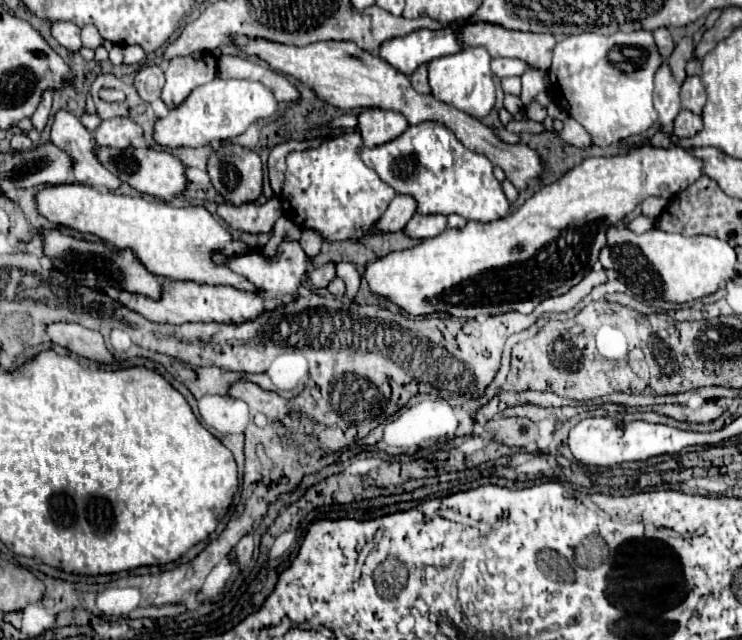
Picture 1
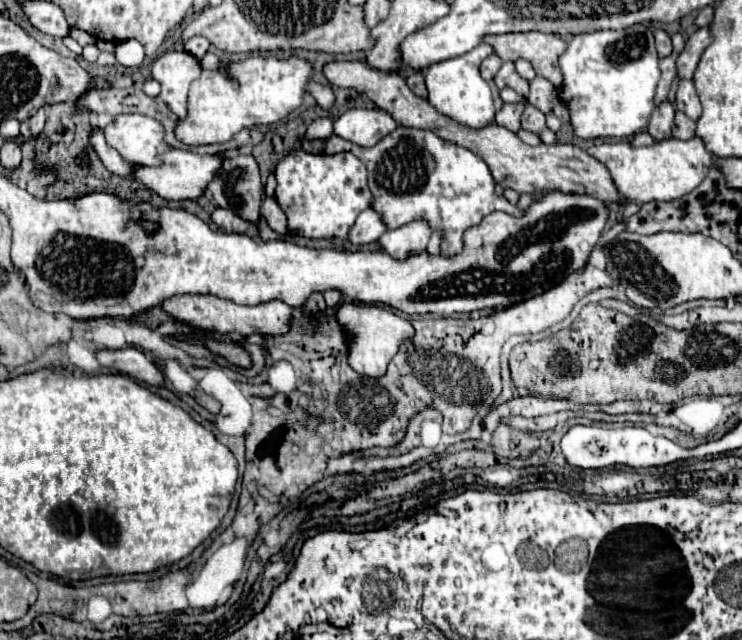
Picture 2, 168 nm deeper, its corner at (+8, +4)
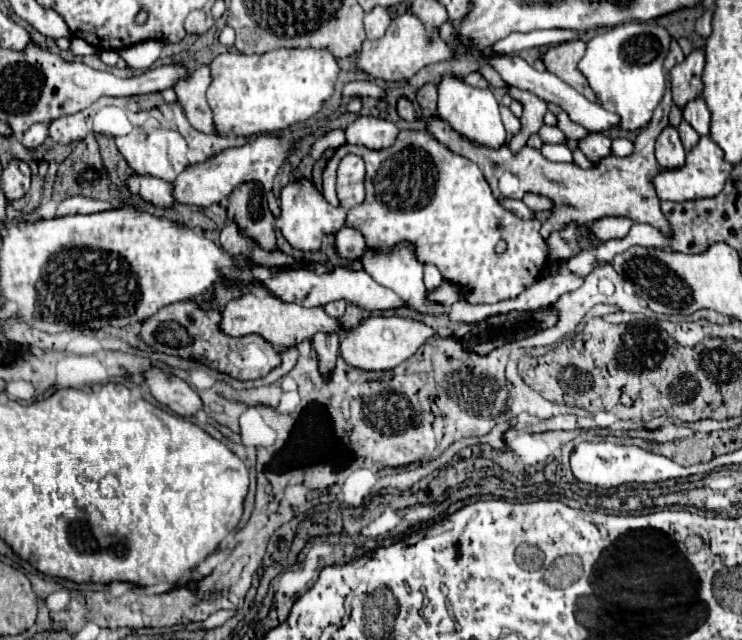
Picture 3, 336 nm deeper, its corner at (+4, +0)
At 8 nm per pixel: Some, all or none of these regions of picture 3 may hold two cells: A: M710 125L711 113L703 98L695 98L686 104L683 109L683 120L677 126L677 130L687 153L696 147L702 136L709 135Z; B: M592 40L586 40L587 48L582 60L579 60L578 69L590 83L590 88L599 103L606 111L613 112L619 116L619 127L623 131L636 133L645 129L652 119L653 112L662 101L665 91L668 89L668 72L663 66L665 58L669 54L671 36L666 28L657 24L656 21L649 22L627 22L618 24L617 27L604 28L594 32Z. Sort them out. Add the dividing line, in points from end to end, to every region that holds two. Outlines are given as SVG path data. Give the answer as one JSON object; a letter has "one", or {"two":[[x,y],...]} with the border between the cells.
{"A":{"two":[[683,119],[692,127],[701,136]]},"B":"one"}

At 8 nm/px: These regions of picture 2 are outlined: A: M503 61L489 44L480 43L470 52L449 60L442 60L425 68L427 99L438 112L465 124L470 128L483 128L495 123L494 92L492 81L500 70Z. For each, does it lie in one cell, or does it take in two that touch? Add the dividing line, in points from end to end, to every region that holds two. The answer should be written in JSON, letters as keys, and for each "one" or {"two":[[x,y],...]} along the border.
{"A":{"two":[[493,53],[490,53],[479,65],[480,75],[491,84]]}}

